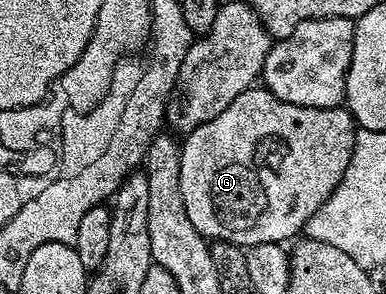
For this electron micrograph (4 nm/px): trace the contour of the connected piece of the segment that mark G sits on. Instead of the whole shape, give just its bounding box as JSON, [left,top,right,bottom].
[179,86,358,249]

